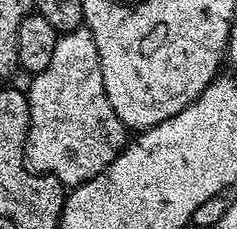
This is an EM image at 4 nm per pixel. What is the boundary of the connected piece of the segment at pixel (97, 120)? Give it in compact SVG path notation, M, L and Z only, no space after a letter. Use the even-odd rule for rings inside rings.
M85 25L78 27L74 31L59 34L58 40L56 41L56 49L52 49L52 61L49 63L48 69L44 69L40 74L34 76L32 89L28 92L28 102L30 104L30 128L26 130L25 162L29 164L35 172L56 176L62 183L63 188L73 189L81 185L84 181L94 179L96 173L100 173L104 170L106 166L122 152L122 148L125 147L128 142L128 128L122 124L120 117L116 117L116 113L104 93L104 77L100 73L100 57L96 53L96 41Z

